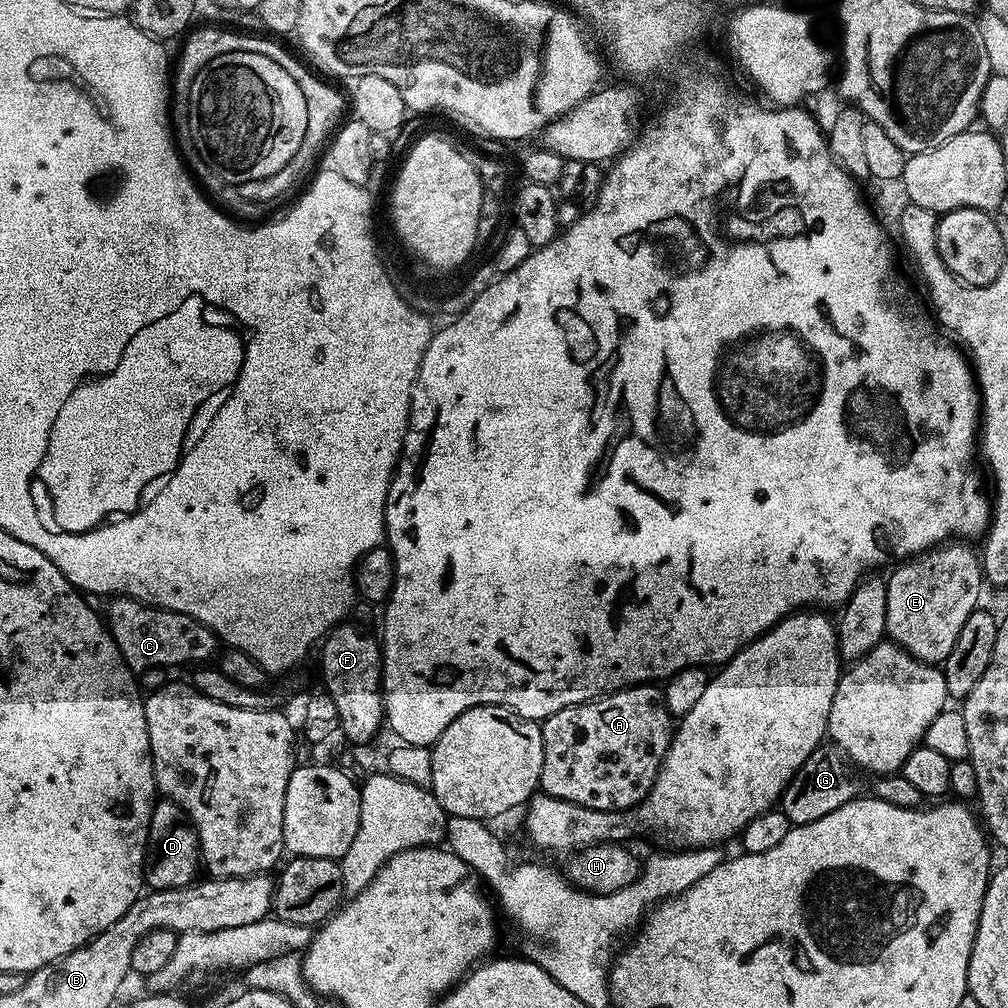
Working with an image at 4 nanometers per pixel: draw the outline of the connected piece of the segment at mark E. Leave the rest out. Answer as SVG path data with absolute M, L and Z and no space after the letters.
M948 544L945 548L941 546L933 547L931 550L923 554L917 554L903 562L897 563L896 568L892 572L892 577L887 577L886 583L886 636L893 644L897 644L899 648L904 648L916 660L923 660L926 664L943 665L945 658L950 654L950 650L954 650L954 642L958 642L958 630L962 630L962 626L966 623L966 618L970 618L972 612L977 611L976 603L978 602L978 590L982 583L982 569L975 551L971 552L968 548L963 548L960 544Z

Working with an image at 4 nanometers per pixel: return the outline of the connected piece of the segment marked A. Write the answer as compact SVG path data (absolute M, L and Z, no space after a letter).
M631 688L613 696L603 696L589 704L573 708L559 708L539 721L540 765L536 775L535 791L555 801L581 809L614 812L634 802L654 766L656 755L664 745L666 722L660 716L656 697L649 689Z

